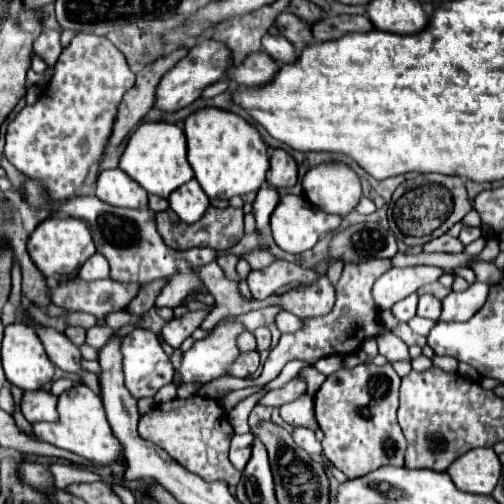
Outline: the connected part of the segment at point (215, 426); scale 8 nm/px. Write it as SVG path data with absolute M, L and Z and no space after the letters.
M196 394L156 404L148 414L140 418L138 432L142 438L170 452L170 456L188 472L194 472L204 480L226 480L230 486L236 486L240 480L240 472L228 460L228 448L234 430L218 400L202 398Z

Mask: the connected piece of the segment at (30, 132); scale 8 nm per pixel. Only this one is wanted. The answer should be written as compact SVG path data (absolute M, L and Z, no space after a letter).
M76 34L68 44L68 48L62 50L54 66L54 76L46 84L46 90L42 90L40 98L34 104L24 106L16 114L16 118L8 124L4 156L22 174L30 176L32 180L38 180L46 188L50 200L62 202L72 198L86 178L88 162L94 164L94 160L98 160L98 156L102 154L102 148L106 148L106 136L110 136L116 106L122 100L124 92L130 90L130 86L134 86L134 80L136 76L128 68L124 54L110 40L94 34Z

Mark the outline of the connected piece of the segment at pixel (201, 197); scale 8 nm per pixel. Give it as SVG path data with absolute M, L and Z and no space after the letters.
M190 180L190 184L184 184L182 188L174 190L168 202L170 202L170 208L178 214L178 218L186 224L198 222L210 206L208 196L204 194L204 190L196 180Z

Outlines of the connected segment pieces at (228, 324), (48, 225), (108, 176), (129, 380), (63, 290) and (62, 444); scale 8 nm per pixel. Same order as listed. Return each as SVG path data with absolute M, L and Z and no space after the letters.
M222 320L208 338L194 342L194 346L182 354L178 372L180 384L210 382L226 374L226 364L238 356L236 336L246 328L232 320Z
M50 216L44 222L40 222L36 226L36 230L30 234L28 252L30 252L32 262L38 266L38 270L46 278L54 276L56 280L64 280L78 272L78 268L96 252L96 246L94 246L88 226L82 220L72 218L72 216L68 216L68 218Z
M120 168L100 172L96 182L96 196L110 206L148 208L148 192Z
M134 328L134 340L132 336L126 336L122 340L120 346L122 352L122 372L124 372L124 384L128 388L128 392L140 400L140 398L148 398L154 396L164 384L170 384L174 378L174 368L166 356L166 352L162 350L158 338L154 332L144 330L144 328Z
M78 278L60 282L56 288L50 288L52 302L66 308L68 312L90 312L100 322L110 312L124 310L128 302L138 294L138 284L120 284L110 278L84 282Z
M76 386L72 390L66 390L58 398L58 414L60 414L60 420L56 424L46 424L46 422L34 424L34 436L38 440L54 444L64 450L70 450L92 462L108 464L108 466L116 464L124 458L124 446L114 436L114 432L106 420L104 408L102 408L102 400L98 400L98 394L94 390L90 390L88 386Z

